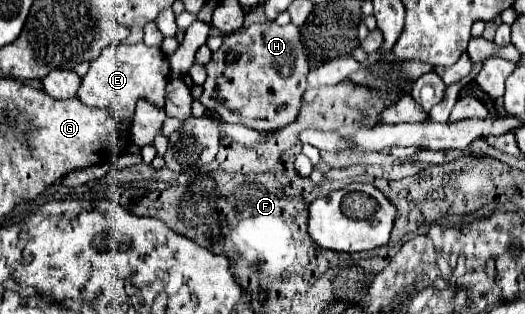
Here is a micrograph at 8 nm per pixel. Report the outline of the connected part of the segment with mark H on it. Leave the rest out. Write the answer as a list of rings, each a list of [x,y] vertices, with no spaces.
[[[274,22],[252,24],[246,30],[224,36],[220,50],[212,52],[212,58],[206,64],[208,78],[204,82],[204,94],[200,96],[200,102],[226,122],[240,122],[254,130],[274,132],[296,120],[302,106],[302,94],[308,88],[306,72],[308,72],[306,54],[302,48],[300,30],[294,24],[286,26],[276,26]]]

